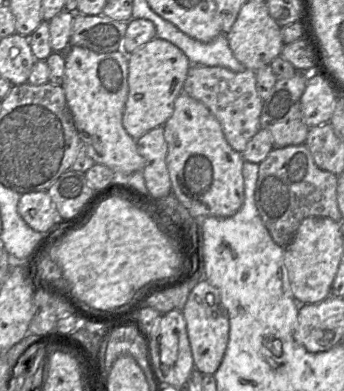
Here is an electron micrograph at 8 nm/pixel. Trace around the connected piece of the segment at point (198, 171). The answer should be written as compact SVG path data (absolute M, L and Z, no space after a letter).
M181 92L174 104L173 115L167 120L164 137L168 144L166 164L171 179L172 193L196 220L206 217L227 218L236 214L244 202L242 153L236 152L227 142L222 127L210 110L200 101Z

